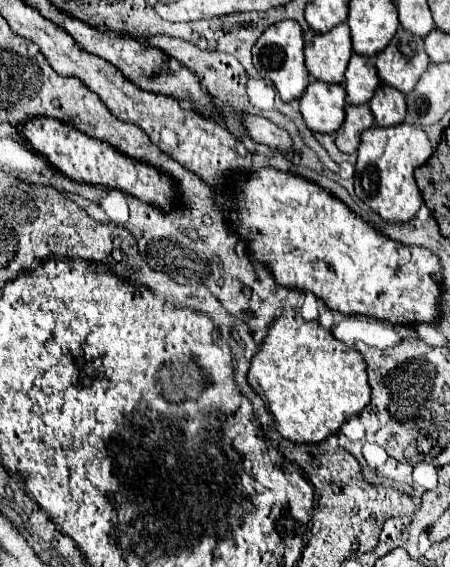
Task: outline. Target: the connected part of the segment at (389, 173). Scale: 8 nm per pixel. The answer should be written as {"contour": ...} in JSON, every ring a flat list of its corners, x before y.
{"contour":[[401,123,395,127,369,127,361,135,361,145,355,165,355,193,363,199,383,221,407,223,423,205,421,193,415,185,413,171,421,167,433,149,425,131,417,125]]}

